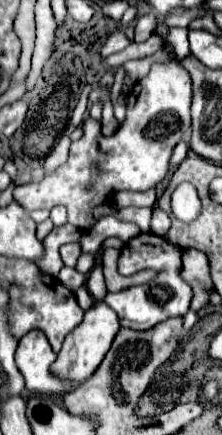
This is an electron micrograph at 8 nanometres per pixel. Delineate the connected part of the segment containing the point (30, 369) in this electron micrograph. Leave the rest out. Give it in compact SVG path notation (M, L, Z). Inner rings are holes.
M40 329L28 331L16 349L16 365L26 379L26 389L32 393L64 395L72 389L72 383L52 381L50 365L54 363L56 353L52 351L46 335Z

